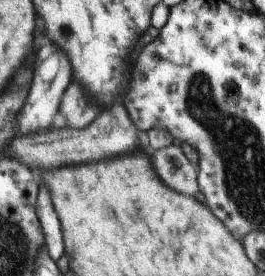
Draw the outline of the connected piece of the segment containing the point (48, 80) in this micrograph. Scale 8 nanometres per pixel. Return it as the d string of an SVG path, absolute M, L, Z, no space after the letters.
M44 36L44 40L38 42L38 46L40 48L38 48L36 62L34 62L34 80L30 86L30 94L28 94L22 110L16 114L16 126L18 126L18 130L22 130L22 134L30 134L32 130L46 130L54 124L54 116L62 102L62 94L70 86L70 78L72 78L70 64L62 50L58 50L46 36Z

